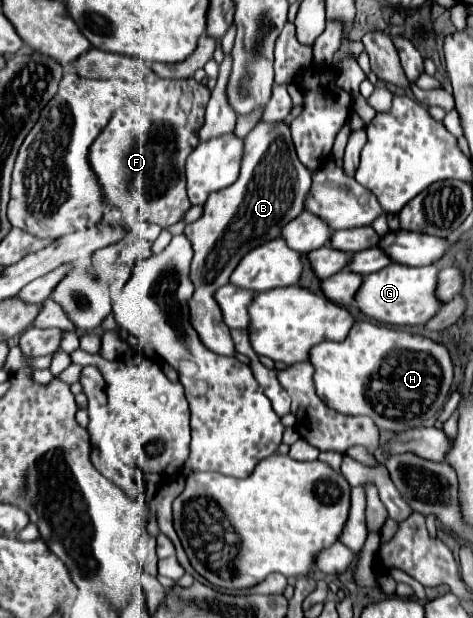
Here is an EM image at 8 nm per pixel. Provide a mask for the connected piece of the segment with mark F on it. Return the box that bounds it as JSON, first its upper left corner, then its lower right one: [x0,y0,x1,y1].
[72,49,210,227]

